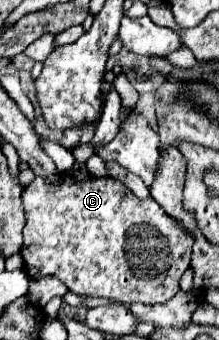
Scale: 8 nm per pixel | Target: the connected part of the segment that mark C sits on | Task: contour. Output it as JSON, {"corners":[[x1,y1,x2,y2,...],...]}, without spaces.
{"corners":[[36,177,24,189,22,203,26,211,26,227,20,257,30,279,52,275,76,295,106,297,124,305,166,303,178,293,178,281,190,265,194,239,172,217,166,217,152,197,136,199,124,183,112,177,90,177,86,181,62,177,60,185,46,185]]}

